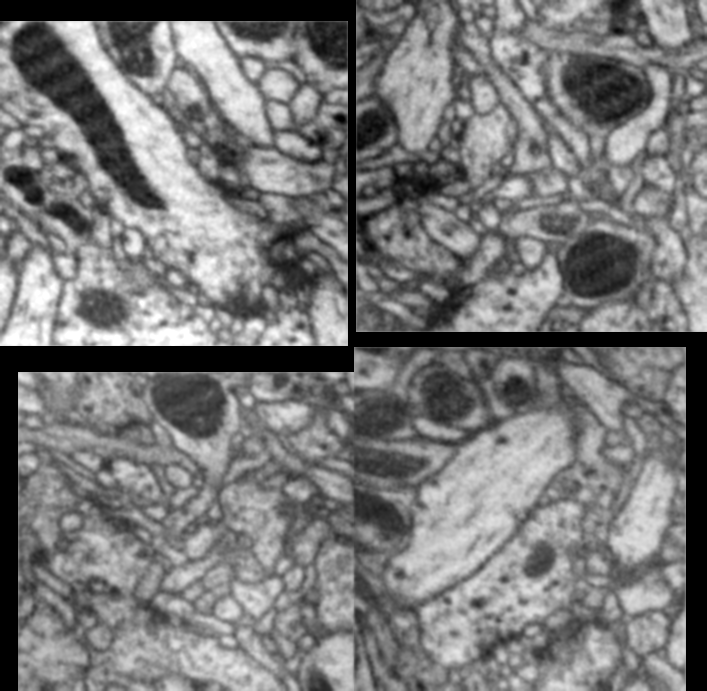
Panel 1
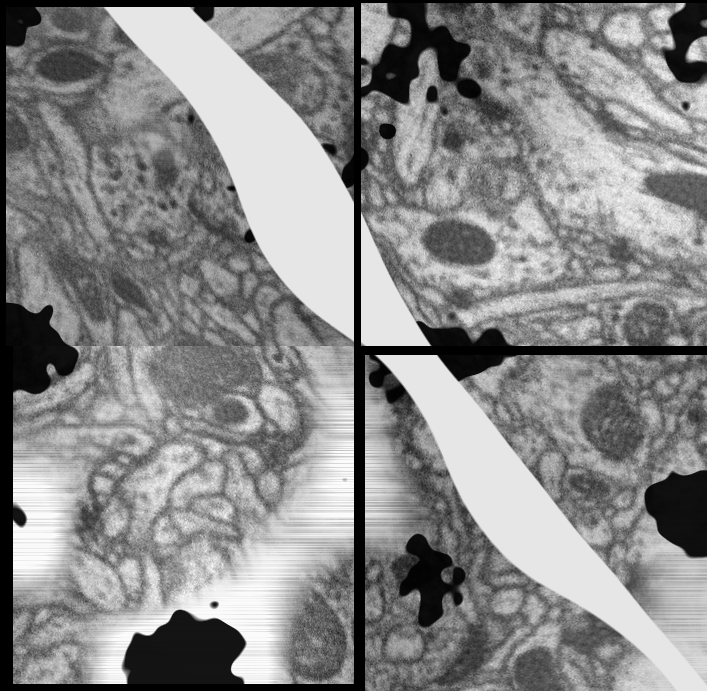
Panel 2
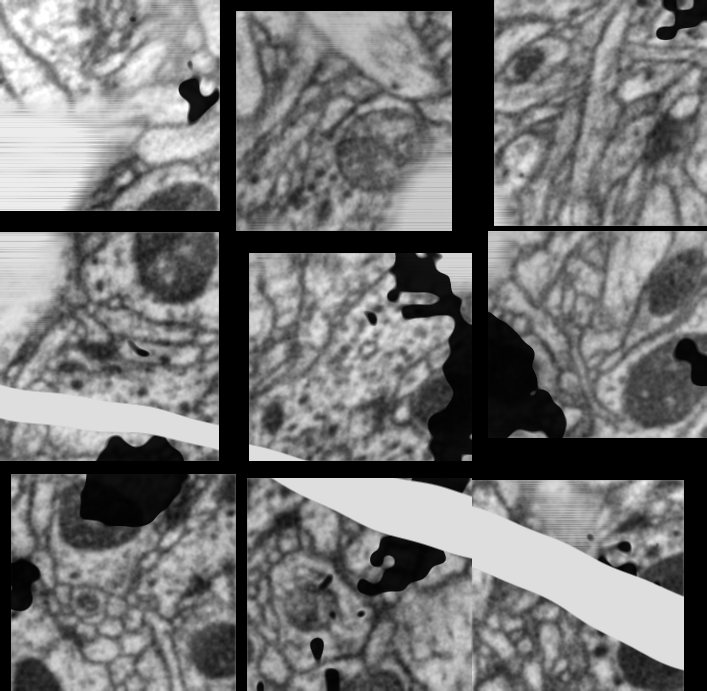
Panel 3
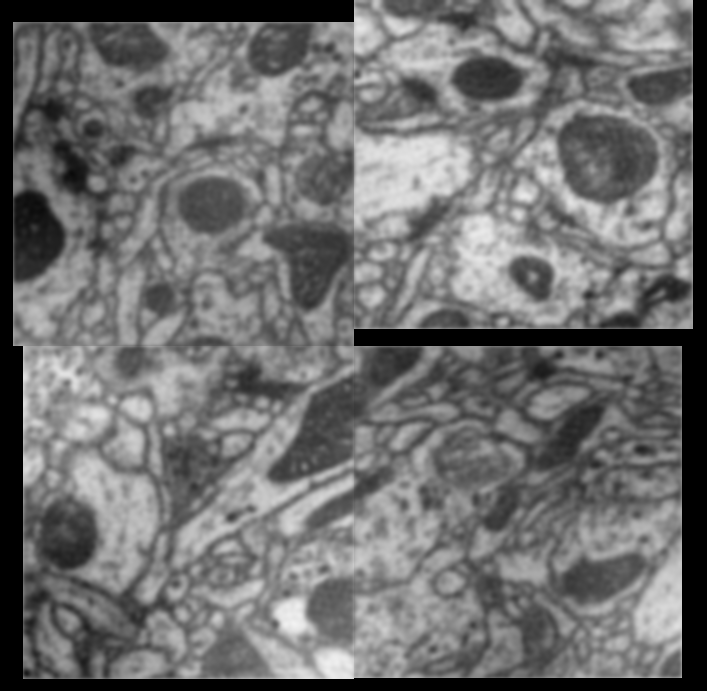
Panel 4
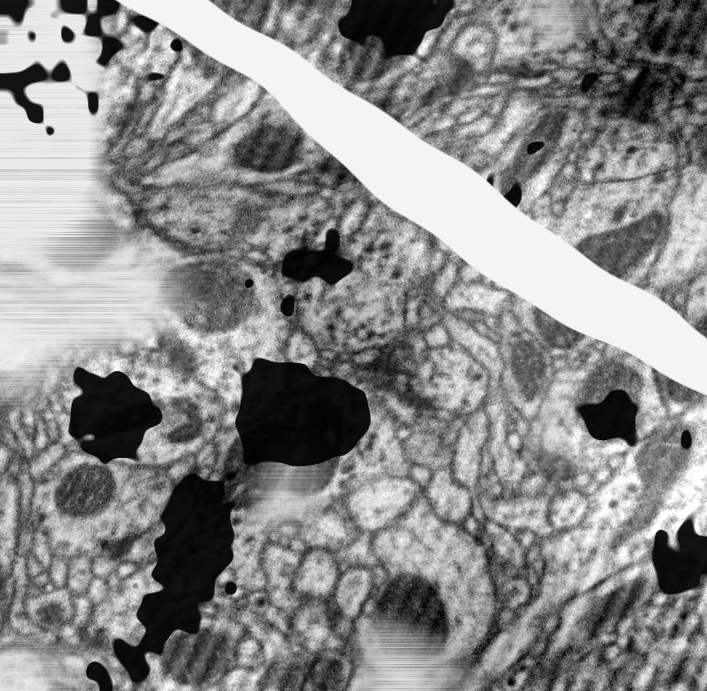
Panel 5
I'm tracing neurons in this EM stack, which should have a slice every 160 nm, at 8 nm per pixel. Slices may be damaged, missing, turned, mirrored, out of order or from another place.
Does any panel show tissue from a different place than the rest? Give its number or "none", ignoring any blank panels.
none

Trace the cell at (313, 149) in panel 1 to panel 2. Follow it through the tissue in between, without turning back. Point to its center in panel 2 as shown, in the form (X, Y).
(660, 69)

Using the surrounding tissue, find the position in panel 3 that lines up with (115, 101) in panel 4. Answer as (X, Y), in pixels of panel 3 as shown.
(92, 572)

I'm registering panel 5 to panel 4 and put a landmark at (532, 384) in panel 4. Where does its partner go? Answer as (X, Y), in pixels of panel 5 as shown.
(509, 77)

